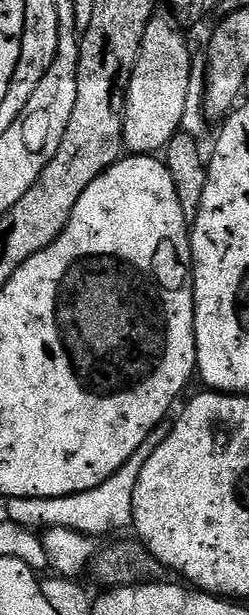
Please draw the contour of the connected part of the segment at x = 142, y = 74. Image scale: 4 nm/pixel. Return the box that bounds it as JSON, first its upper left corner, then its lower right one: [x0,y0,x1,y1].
[123,16,193,155]

